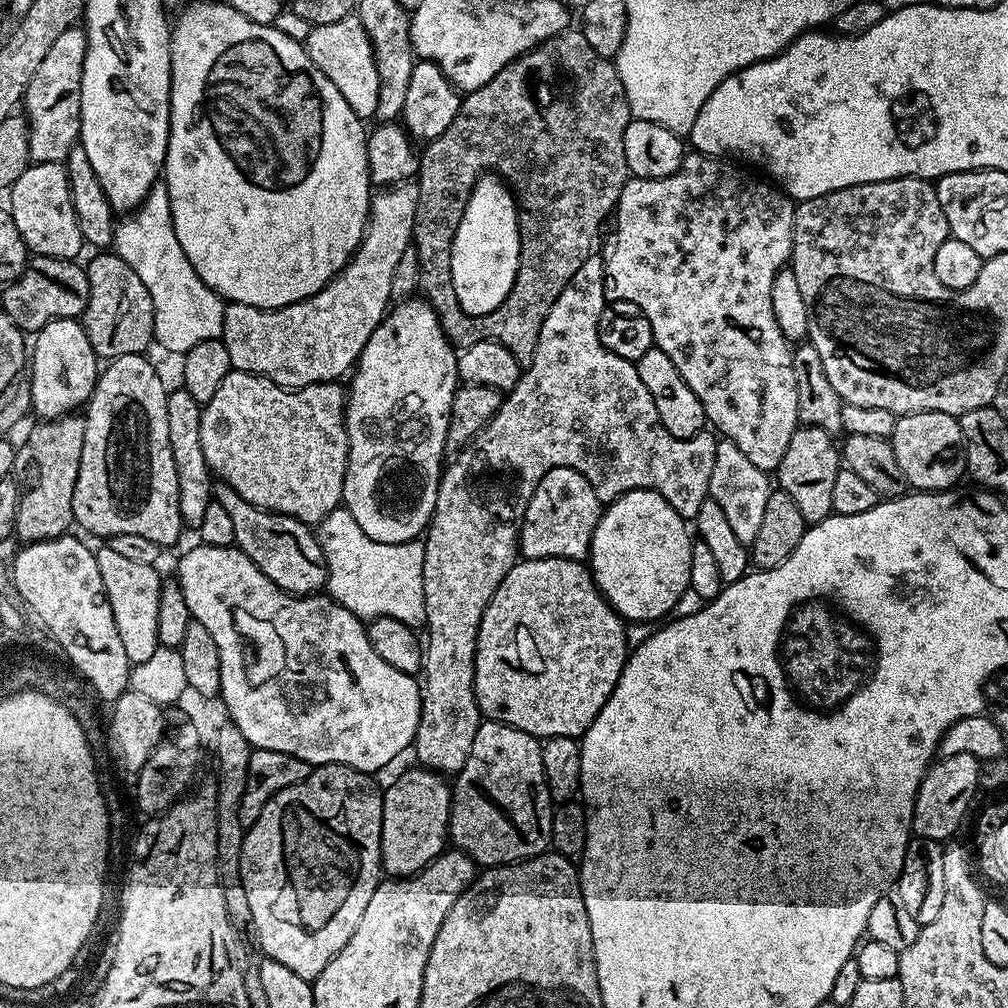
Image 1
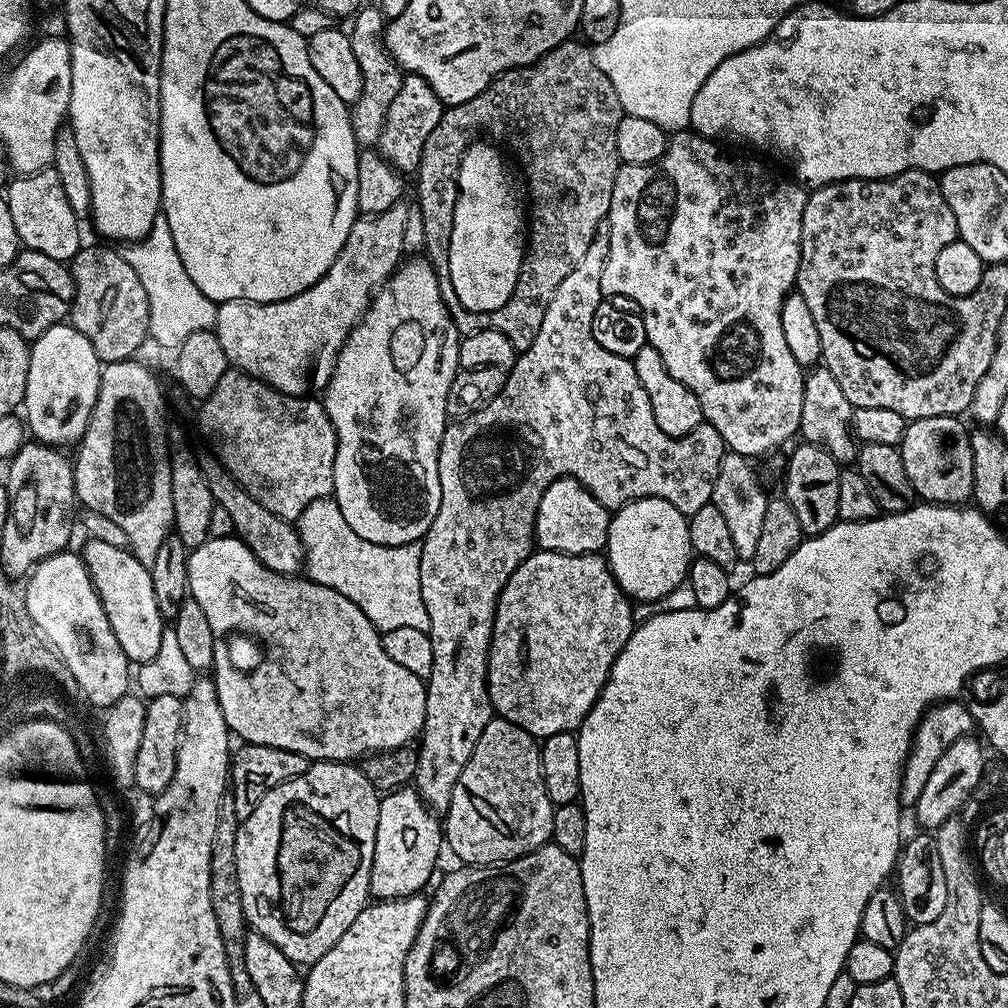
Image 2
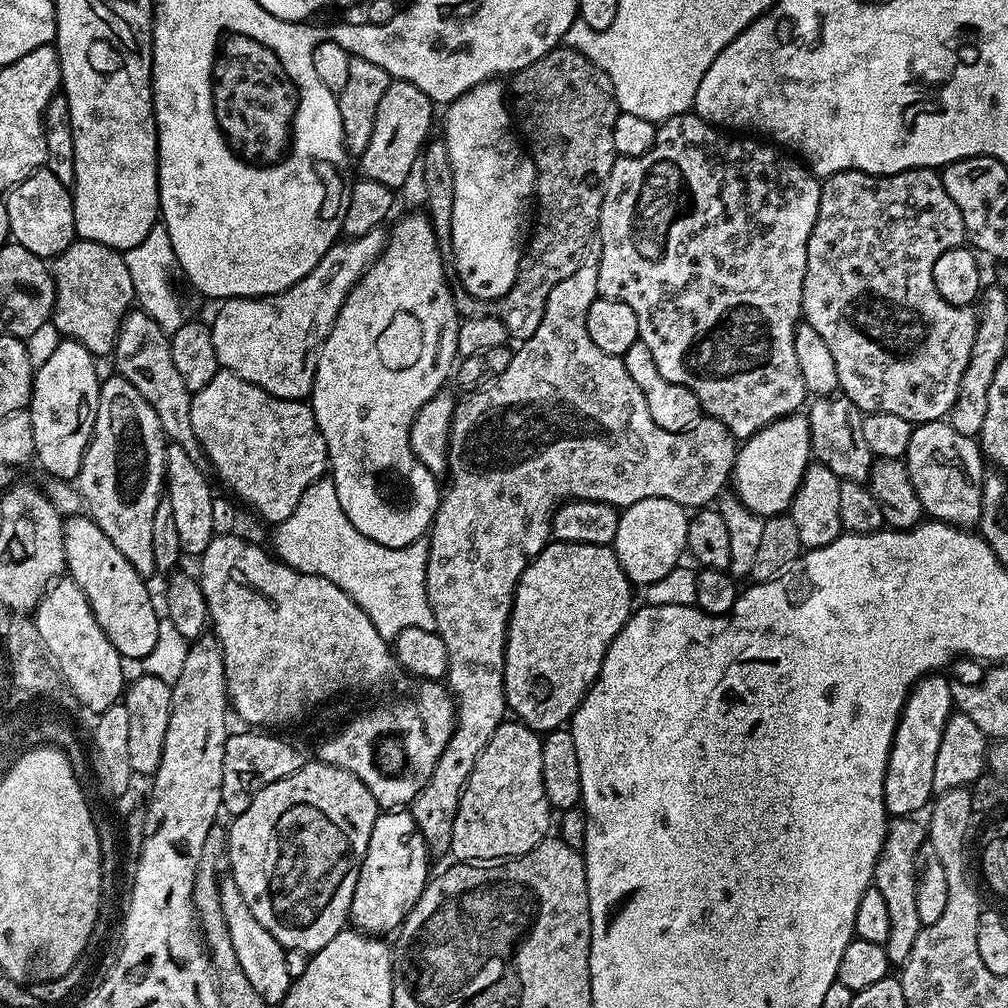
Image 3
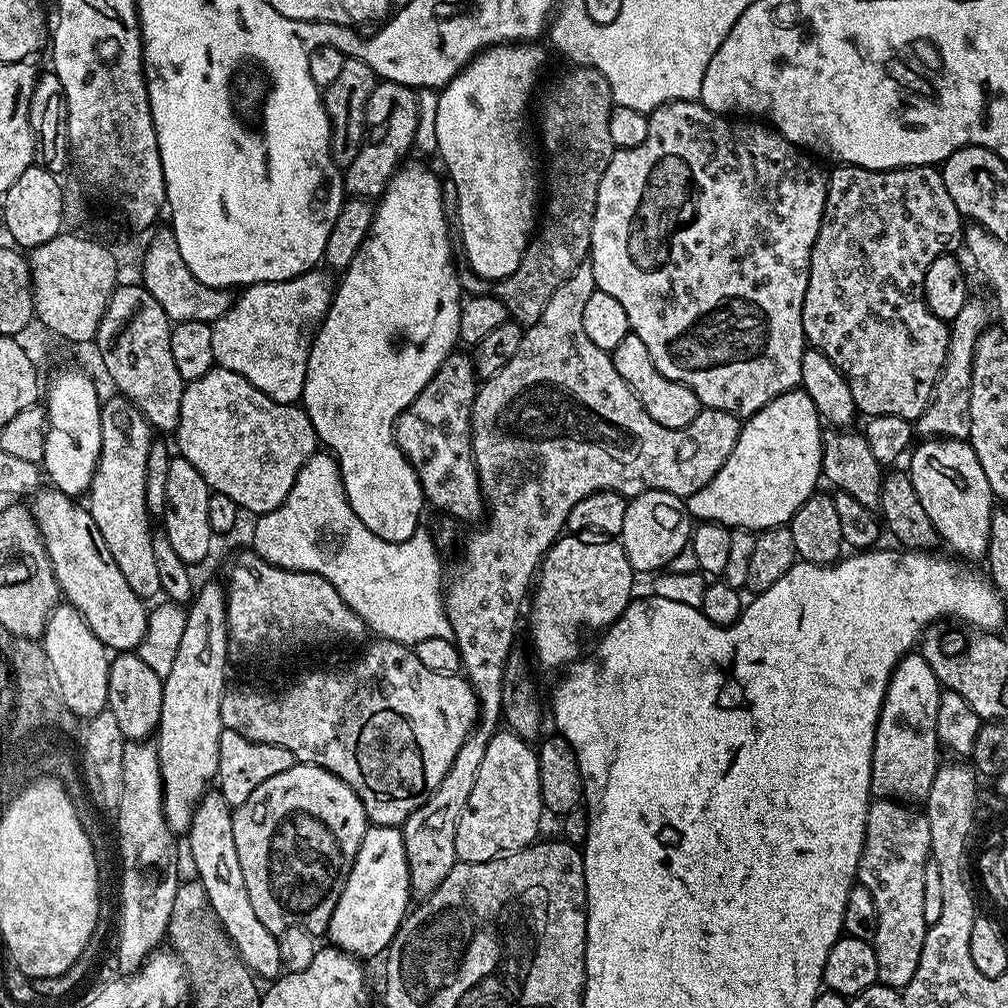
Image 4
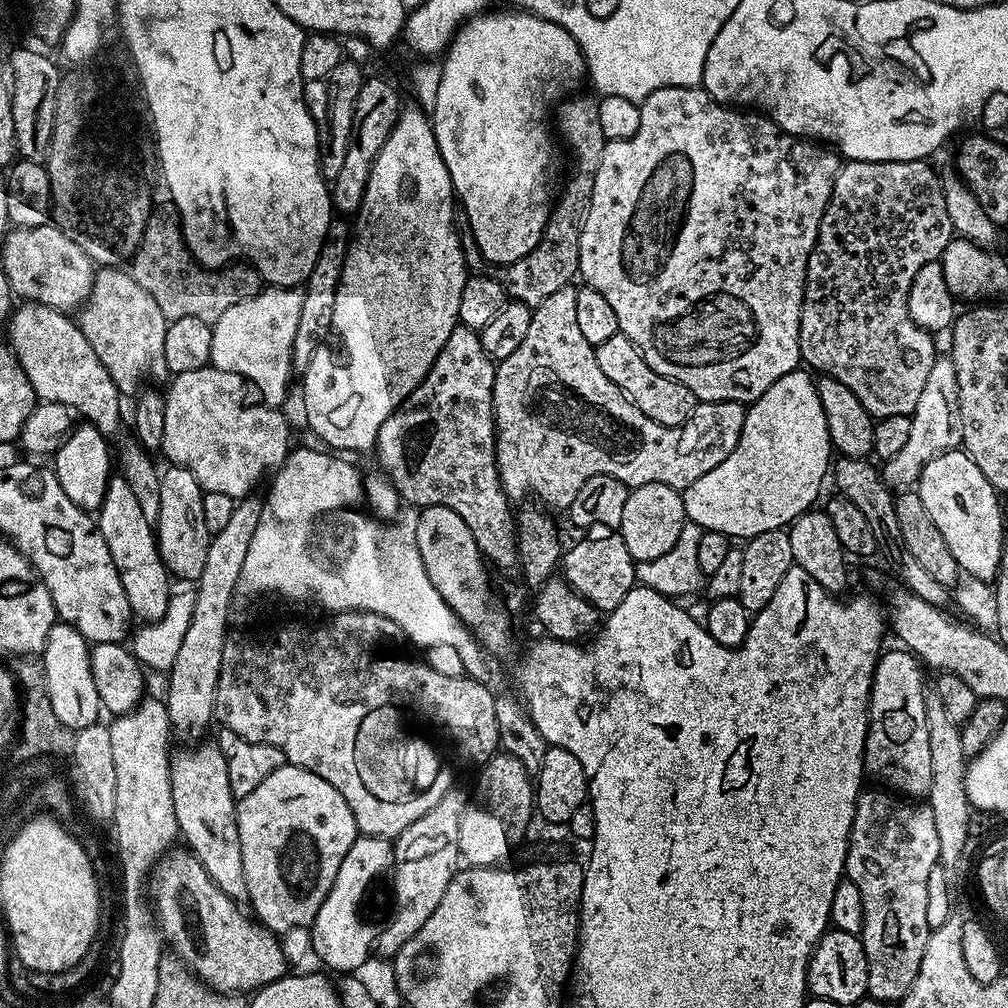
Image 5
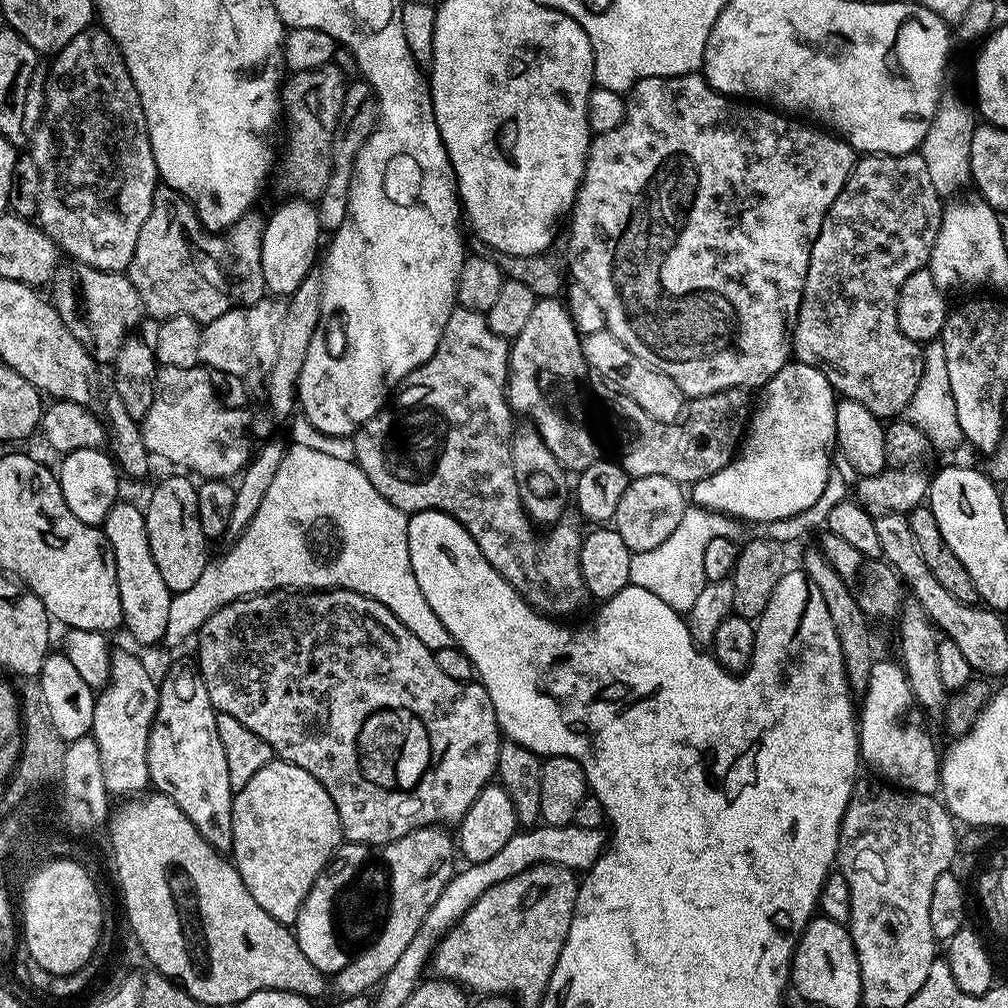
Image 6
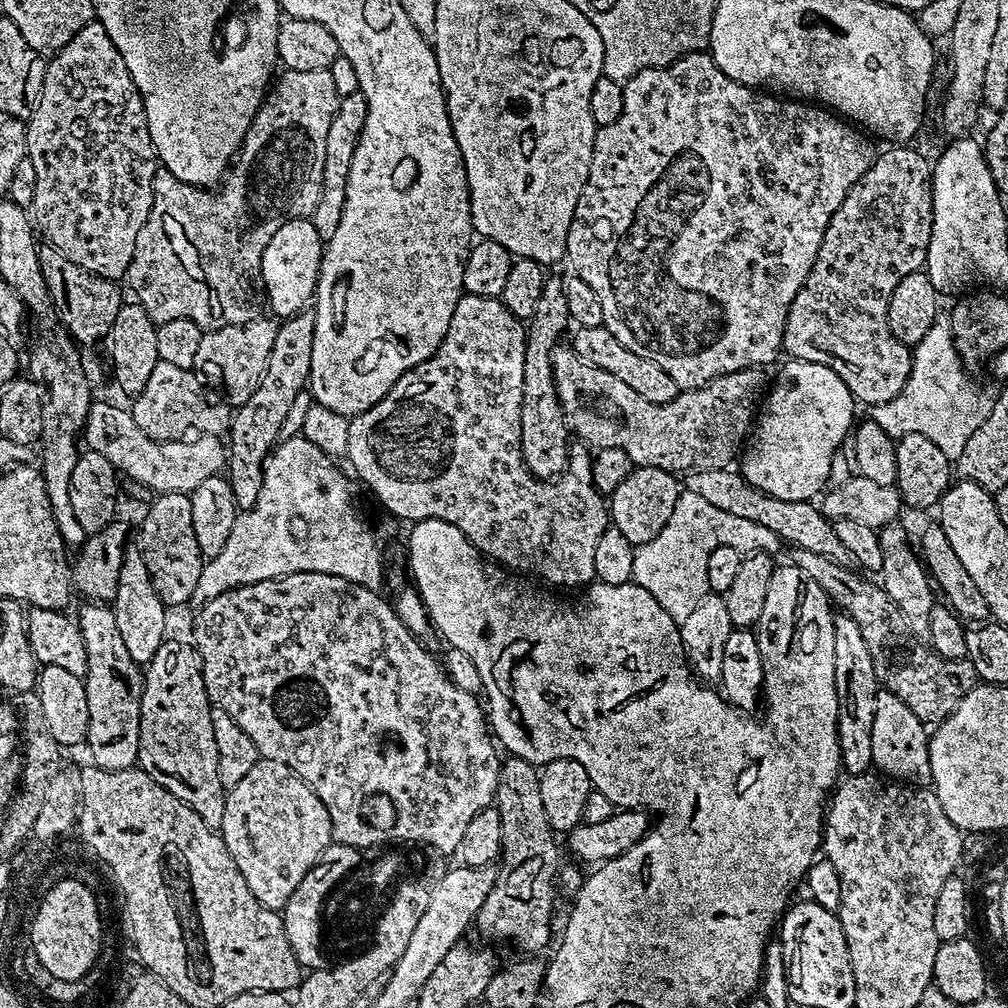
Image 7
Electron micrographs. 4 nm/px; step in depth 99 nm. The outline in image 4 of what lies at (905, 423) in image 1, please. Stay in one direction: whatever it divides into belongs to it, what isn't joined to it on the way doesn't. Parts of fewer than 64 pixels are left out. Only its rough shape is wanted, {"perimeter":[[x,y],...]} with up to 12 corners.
{"perimeter":[[924,438],[906,471],[937,537],[987,557],[994,497],[967,440]]}

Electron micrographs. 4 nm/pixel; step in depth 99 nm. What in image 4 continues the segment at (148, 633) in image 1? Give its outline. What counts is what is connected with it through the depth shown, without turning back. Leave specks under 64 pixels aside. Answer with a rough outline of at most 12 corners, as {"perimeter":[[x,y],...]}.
{"perimeter":[[31,497],[61,597],[116,654],[139,649],[149,609],[87,507]]}

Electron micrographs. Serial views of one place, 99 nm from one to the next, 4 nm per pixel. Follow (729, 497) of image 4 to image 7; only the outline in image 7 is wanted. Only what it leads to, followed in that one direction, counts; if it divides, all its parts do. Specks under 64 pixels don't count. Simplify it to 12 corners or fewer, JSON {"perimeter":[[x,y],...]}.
{"perimeter":[[828,366],[776,372],[738,460],[747,484],[811,501],[858,408]]}

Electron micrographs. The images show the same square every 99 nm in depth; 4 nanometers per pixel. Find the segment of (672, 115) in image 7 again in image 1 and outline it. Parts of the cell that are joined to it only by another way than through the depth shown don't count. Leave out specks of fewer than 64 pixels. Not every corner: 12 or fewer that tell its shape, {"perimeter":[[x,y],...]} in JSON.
{"perimeter":[[715,156],[630,178],[605,301],[775,473],[796,204]]}

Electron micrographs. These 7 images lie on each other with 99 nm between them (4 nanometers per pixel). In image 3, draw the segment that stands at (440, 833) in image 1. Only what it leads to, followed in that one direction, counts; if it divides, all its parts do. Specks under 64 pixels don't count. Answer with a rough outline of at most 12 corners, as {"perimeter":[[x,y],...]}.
{"perimeter":[[381,811],[348,911],[395,933],[428,885],[411,811]]}

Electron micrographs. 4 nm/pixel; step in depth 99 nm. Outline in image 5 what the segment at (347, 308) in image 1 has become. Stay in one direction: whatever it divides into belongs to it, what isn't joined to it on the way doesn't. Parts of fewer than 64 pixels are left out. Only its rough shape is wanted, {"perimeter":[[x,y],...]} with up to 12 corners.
{"perimeter":[[268,286],[212,324],[211,367],[283,405],[303,297]]}

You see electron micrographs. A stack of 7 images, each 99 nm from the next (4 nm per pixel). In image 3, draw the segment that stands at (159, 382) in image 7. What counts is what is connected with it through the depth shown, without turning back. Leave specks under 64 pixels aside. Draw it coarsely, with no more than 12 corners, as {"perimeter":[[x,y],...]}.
{"perimeter":[[233,372],[193,395],[212,472],[269,525],[328,468],[311,403]]}

